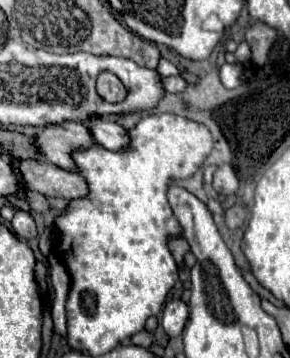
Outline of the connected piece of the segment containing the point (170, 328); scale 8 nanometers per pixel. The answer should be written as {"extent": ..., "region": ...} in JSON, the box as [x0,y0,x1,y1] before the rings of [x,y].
{"extent":[161,300,189,338],"region":[[[171,300],[165,304],[163,316],[161,316],[161,326],[169,338],[175,338],[183,332],[187,316],[189,316],[189,308],[183,300]]]}

